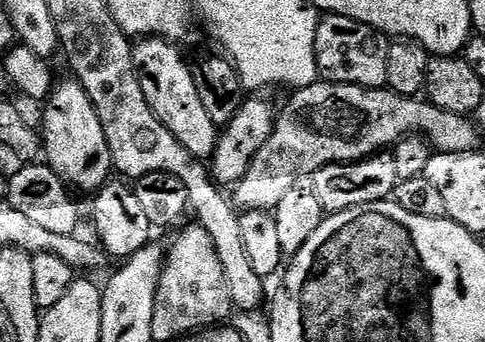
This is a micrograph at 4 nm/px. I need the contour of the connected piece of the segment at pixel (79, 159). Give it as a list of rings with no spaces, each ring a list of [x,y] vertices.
[[[68,77],[60,87],[58,84],[52,90],[45,106],[47,108],[43,111],[41,138],[46,166],[56,171],[60,179],[72,188],[80,187],[83,191],[94,193],[104,187],[113,175],[111,154],[105,141],[101,117],[97,115],[89,93],[78,81]]]

